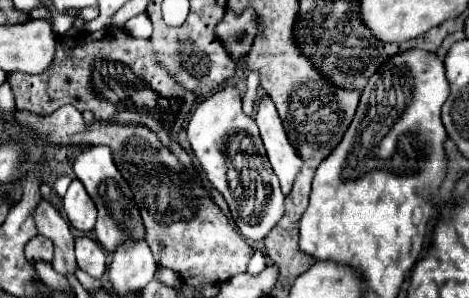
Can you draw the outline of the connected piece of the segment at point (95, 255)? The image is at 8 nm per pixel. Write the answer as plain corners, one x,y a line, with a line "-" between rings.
89,236
75,238
75,252
77,252
77,266
83,272
87,272
93,278
103,278
107,256
93,238

